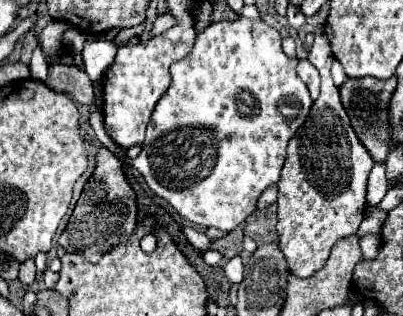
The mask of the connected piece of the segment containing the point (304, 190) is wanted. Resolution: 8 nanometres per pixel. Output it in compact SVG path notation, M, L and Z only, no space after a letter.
M319 23L315 27L313 35L315 35L315 41L313 41L313 47L311 47L307 59L321 73L321 95L313 103L305 125L289 141L287 159L285 159L285 165L281 169L281 179L277 183L277 187L279 187L279 197L277 197L279 247L287 257L289 269L293 269L293 273L297 277L311 277L315 271L319 271L325 265L333 245L339 239L357 233L357 229L363 221L363 215L365 215L365 207L367 207L367 197L365 197L367 177L369 177L369 171L373 167L373 159L371 159L369 151L361 145L361 141L357 139L357 135L355 135L355 131L349 123L349 117L347 117L347 113L345 113L345 109L339 101L339 89L335 87L335 83L331 79L329 69L331 69L331 63L333 63L333 55L331 55L329 39L323 33L323 23Z

